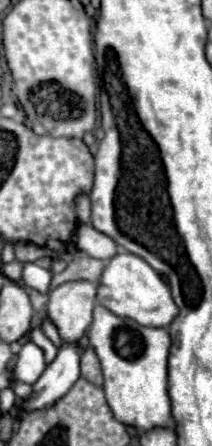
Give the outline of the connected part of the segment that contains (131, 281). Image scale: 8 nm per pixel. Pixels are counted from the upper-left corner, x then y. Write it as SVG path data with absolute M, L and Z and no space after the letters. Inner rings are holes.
M122 251L114 255L106 263L100 283L102 285L98 287L96 303L104 305L108 311L116 313L118 317L128 317L148 327L168 327L172 319L178 315L178 307L172 301L170 287L142 257L136 257L134 253Z

